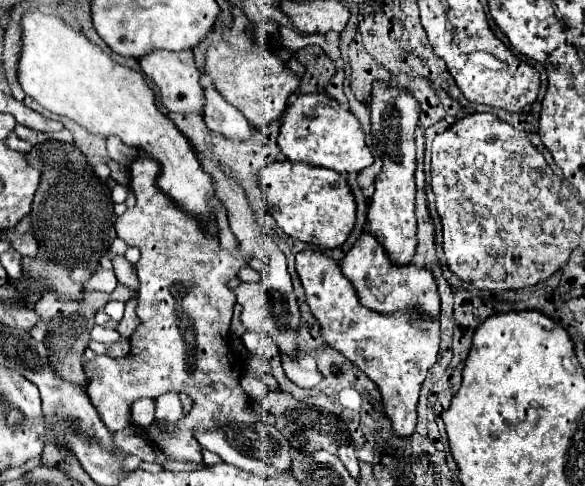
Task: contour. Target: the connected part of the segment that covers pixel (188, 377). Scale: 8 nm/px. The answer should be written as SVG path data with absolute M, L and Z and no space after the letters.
M152 157L134 159L130 165L130 175L132 175L130 187L136 195L136 205L128 209L124 215L120 215L114 227L122 241L138 247L142 253L140 261L136 263L138 279L140 279L140 287L138 287L140 297L138 297L136 313L142 323L136 327L134 335L130 337L128 357L108 361L108 357L102 355L94 359L92 363L94 377L88 383L86 393L92 399L92 405L96 407L102 423L110 431L120 431L128 425L130 405L140 397L156 399L166 391L188 393L188 397L194 401L194 407L177 424L176 429L166 433L152 423L147 428L147 435L170 459L202 463L202 447L190 447L190 437L194 429L218 429L232 421L240 421L240 423L262 421L262 417L252 409L250 397L240 387L240 375L234 375L234 363L228 359L230 343L226 343L230 335L232 307L236 303L234 293L228 289L228 281L234 279L238 271L246 267L254 257L246 253L240 245L232 251L222 249L214 231L206 231L206 227L200 227L198 217L184 213L184 209L180 209L166 193L162 193L156 183L160 175L160 165L156 165Z

